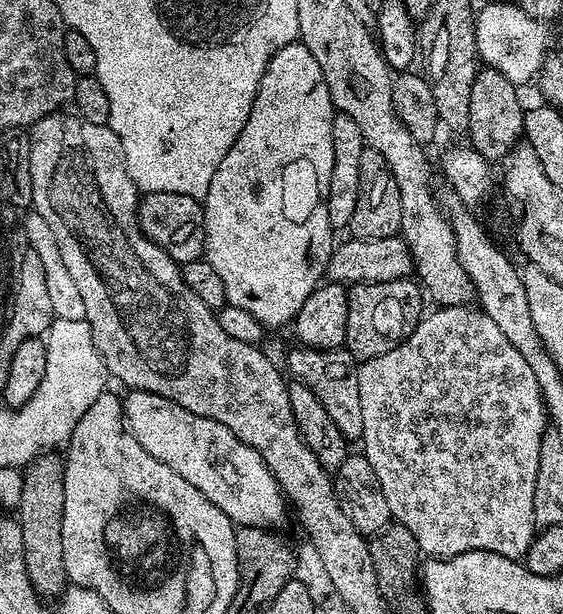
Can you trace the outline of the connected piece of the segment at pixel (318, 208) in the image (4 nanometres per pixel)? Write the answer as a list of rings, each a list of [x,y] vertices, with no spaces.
[[[301,41],[285,45],[271,57],[267,72],[261,77],[261,85],[257,89],[257,97],[249,109],[249,117],[245,121],[245,129],[233,141],[233,149],[225,153],[225,161],[213,173],[213,181],[209,181],[209,193],[202,199],[203,205],[203,253],[209,265],[221,277],[225,285],[225,297],[230,306],[237,309],[245,309],[256,321],[263,324],[264,328],[283,327],[294,320],[296,313],[305,305],[305,297],[313,293],[319,286],[327,271],[327,263],[330,261],[333,250],[331,234],[333,228],[329,221],[329,209],[327,208],[327,194],[329,193],[329,181],[333,177],[333,121],[336,117],[335,106],[329,97],[329,85],[325,85],[325,77],[321,74],[321,65],[313,58],[313,53]]]

